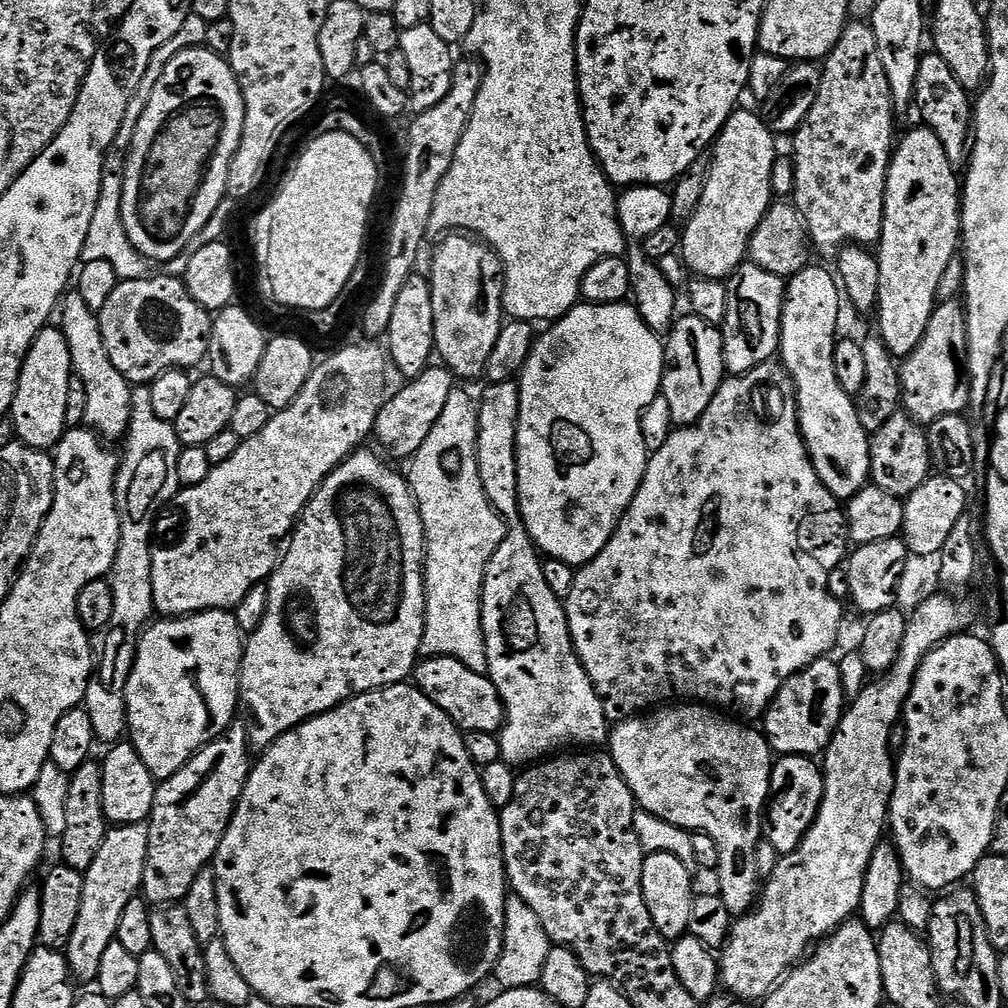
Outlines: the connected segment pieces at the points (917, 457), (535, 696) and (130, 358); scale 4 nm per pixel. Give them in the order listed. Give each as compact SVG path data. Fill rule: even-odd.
M903 411L896 412L892 418L872 437L872 475L871 483L899 498L907 498L922 486L922 482L928 479L933 471L932 450L928 445L928 433L921 425L917 424L911 416Z
M507 380L501 384L488 384L485 387L484 397L479 397L478 407L478 446L476 447L476 457L478 458L478 474L482 478L482 490L486 490L486 498L494 506L494 510L499 516L504 518L505 525L511 526L505 531L502 542L498 550L490 558L490 562L484 571L484 589L480 595L480 621L484 627L484 641L486 642L486 658L488 659L487 676L494 682L494 686L500 691L500 697L504 703L504 715L506 717L504 727L500 729L498 735L502 746L502 758L507 764L513 766L531 766L553 754L563 753L565 750L584 750L587 744L607 745L610 740L610 722L604 713L604 703L600 700L600 695L596 693L596 687L592 685L591 678L586 674L584 663L580 661L580 655L572 645L572 635L568 629L568 613L561 597L546 586L546 574L542 563L541 553L536 544L530 538L526 526L520 518L520 499L518 498L518 462L516 461L516 439L518 438L518 418L520 417L520 386L519 383Z
M169 274L152 276L140 280L120 280L114 294L110 294L110 302L106 302L98 314L106 354L110 354L110 362L118 366L120 373L133 386L151 385L171 368L193 370L200 363L203 365L208 358L208 343L212 340L213 317L201 304L194 302L183 279Z

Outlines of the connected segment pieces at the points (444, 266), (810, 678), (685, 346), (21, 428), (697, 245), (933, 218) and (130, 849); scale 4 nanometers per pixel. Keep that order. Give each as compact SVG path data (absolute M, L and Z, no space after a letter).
M452 234L441 239L439 244L430 271L436 339L434 352L439 359L440 356L444 359L441 360L443 367L449 368L461 381L481 379L506 320L504 266L497 252L471 235Z
M832 658L815 660L806 670L790 678L778 690L772 704L762 717L762 731L773 753L780 756L816 758L827 749L846 711L839 663Z
M683 316L675 321L672 331L667 333L664 349L662 404L664 400L668 416L676 426L699 422L726 379L723 331L710 322L702 322L702 318L697 316Z
M49 326L43 328L37 336L36 341L30 346L28 357L20 371L20 385L16 391L16 397L12 403L10 419L16 427L16 435L19 443L29 444L32 448L41 450L55 449L68 428L66 422L66 410L70 398L70 382L74 379L72 371L72 359L70 358L70 346L66 346L66 338L59 327Z
M743 110L733 112L723 132L716 137L716 157L710 160L706 190L702 190L702 202L698 202L698 210L694 210L694 214L682 228L682 259L692 272L696 271L697 277L727 281L732 273L745 263L752 235L774 203L771 174L778 157L776 140L777 137L757 113L755 116L754 113Z
M919 127L910 129L892 153L884 191L884 225L878 241L878 333L896 358L911 356L922 342L938 303L942 278L957 259L956 247L962 244L962 184L957 169L946 158L938 134Z
M122 824L109 827L104 835L102 850L98 858L84 873L82 890L82 910L78 914L78 926L70 936L66 949L68 970L73 981L91 985L98 978L98 966L102 963L102 954L116 938L122 912L144 886L144 871L148 857L148 829L144 824Z

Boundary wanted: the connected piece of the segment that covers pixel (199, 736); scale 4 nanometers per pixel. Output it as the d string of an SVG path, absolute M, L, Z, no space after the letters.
M228 610L160 618L141 635L140 644L136 647L136 661L126 686L127 735L142 762L146 762L146 770L150 770L158 782L178 774L178 770L190 763L200 749L232 727L237 719L236 708L238 712L241 703L240 663L244 657L245 643L235 615Z

